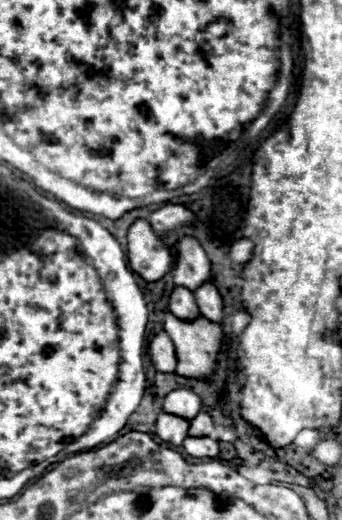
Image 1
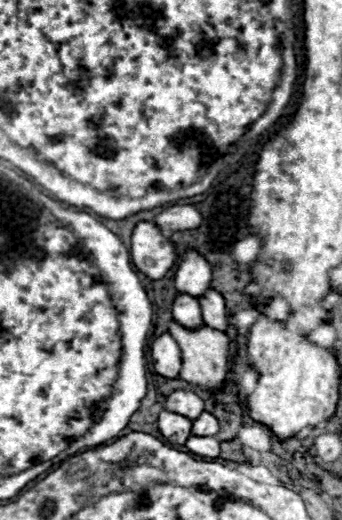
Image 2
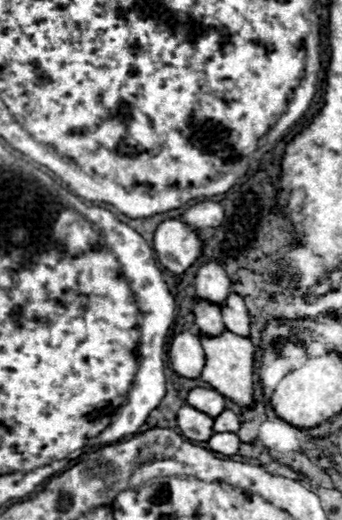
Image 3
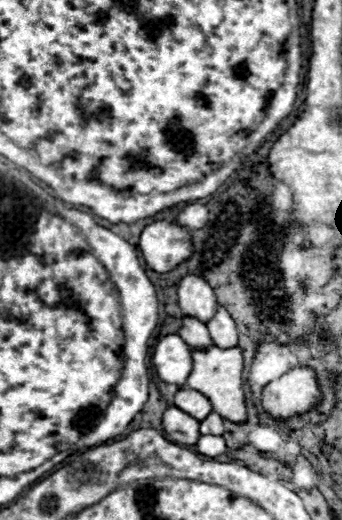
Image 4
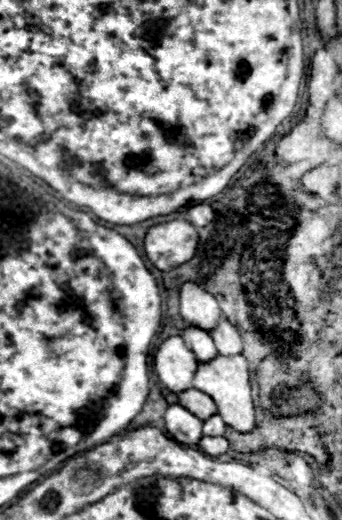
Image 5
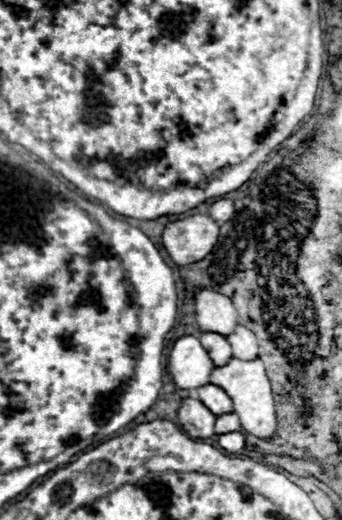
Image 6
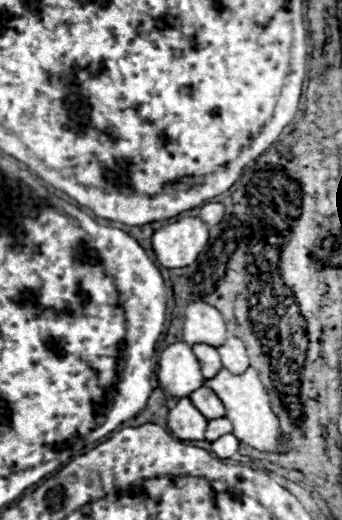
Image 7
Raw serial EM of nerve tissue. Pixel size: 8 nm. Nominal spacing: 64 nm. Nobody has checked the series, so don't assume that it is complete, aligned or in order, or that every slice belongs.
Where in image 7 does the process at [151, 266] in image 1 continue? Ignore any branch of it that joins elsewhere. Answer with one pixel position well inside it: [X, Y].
[178, 245]

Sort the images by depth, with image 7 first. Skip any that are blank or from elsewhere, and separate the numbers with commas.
7, 6, 5, 4, 3, 2, 1

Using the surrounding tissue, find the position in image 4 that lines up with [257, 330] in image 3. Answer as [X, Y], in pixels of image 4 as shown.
[239, 332]

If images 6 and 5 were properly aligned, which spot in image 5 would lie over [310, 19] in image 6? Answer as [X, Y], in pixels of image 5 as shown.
[291, 22]

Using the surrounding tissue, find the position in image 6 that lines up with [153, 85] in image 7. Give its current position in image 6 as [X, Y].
[170, 80]

